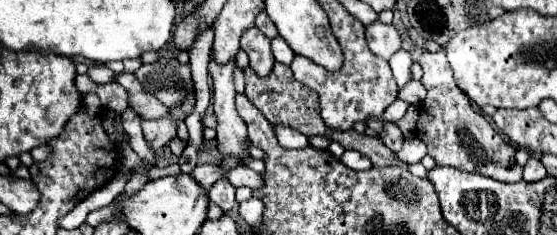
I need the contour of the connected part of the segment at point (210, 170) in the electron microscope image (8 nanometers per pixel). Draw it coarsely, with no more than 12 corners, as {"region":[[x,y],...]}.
{"region":[[197,166],[193,180],[207,192],[213,182],[223,178],[219,166]]}

